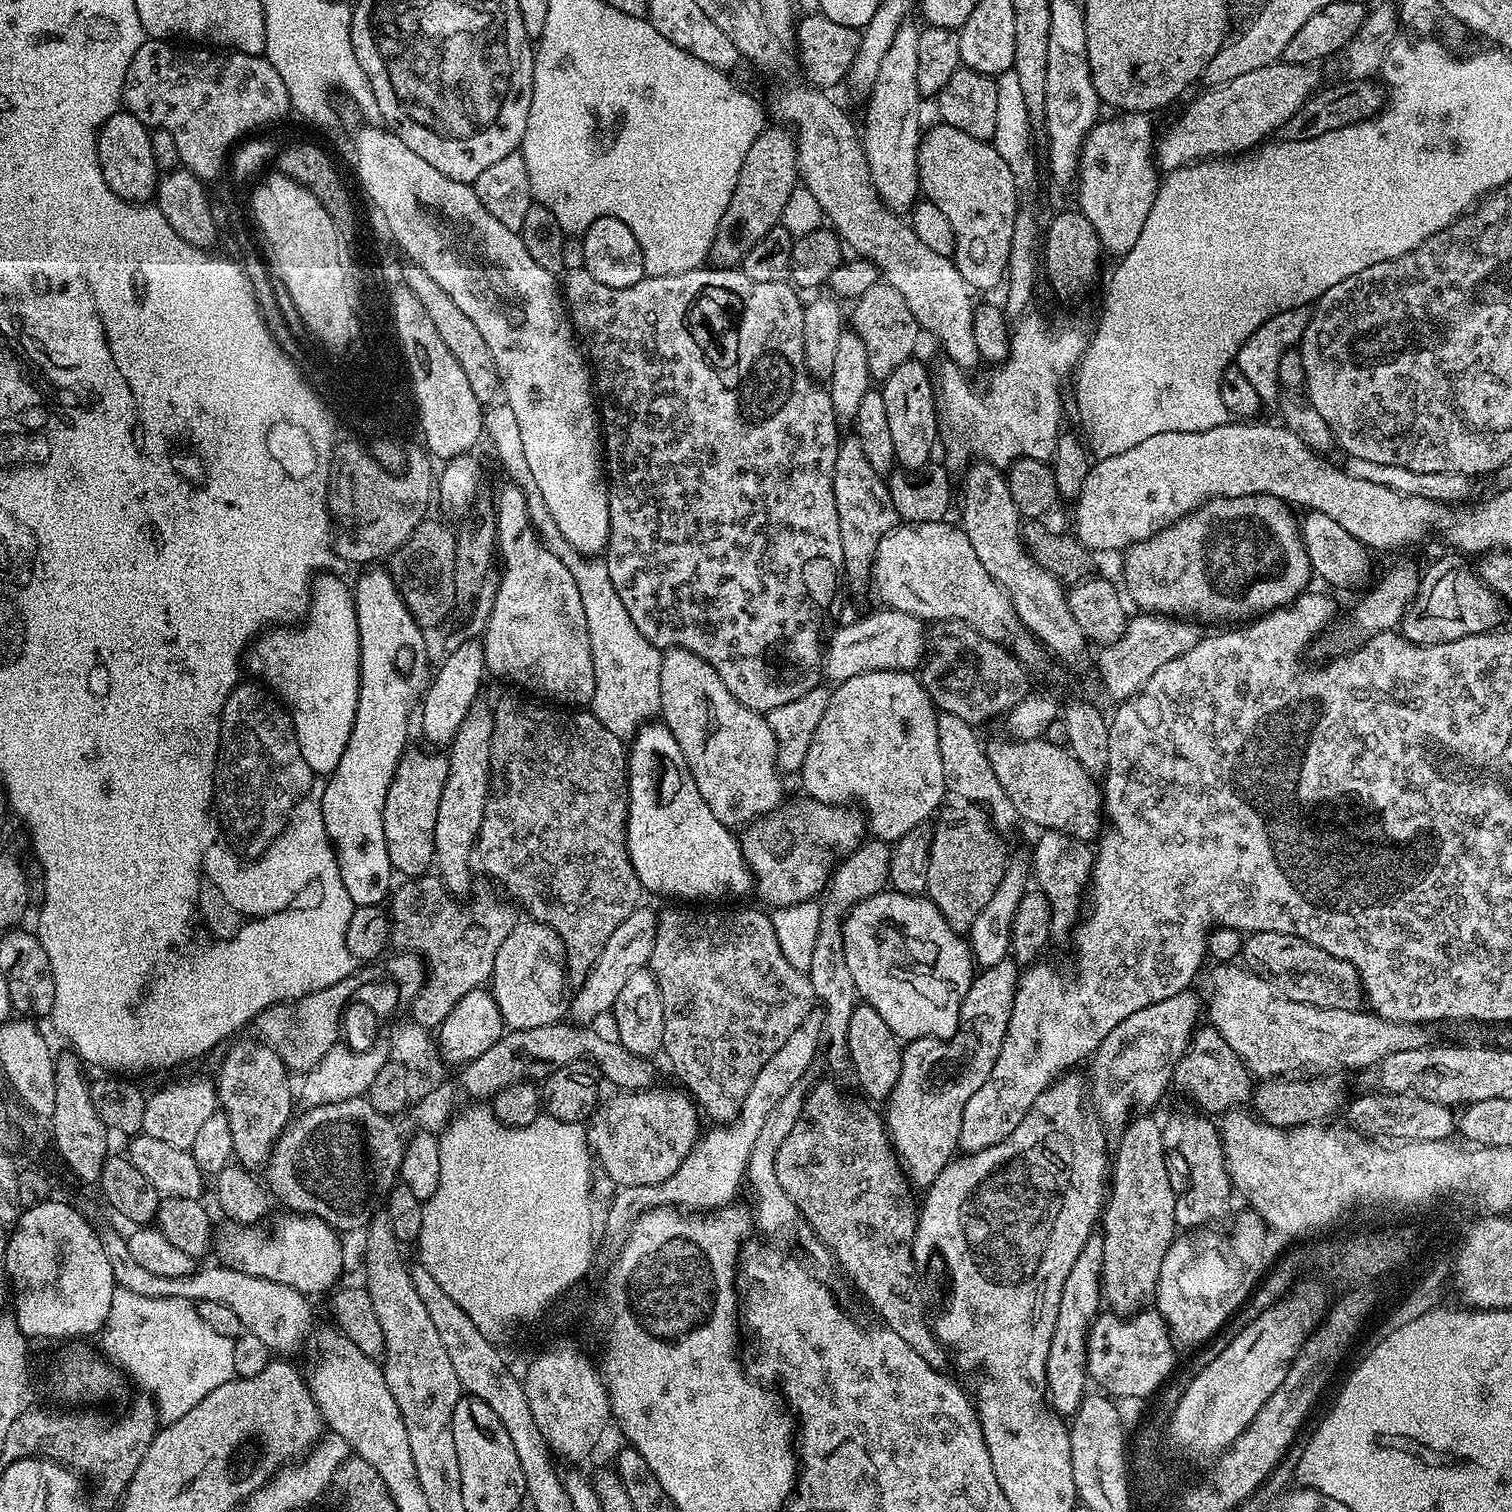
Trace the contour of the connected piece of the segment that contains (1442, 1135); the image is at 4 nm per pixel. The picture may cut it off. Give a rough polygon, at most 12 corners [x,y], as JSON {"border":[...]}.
{"border":[[1373,1092],[1344,1115],[1361,1135],[1440,1141],[1456,1130],[1449,1105]]}

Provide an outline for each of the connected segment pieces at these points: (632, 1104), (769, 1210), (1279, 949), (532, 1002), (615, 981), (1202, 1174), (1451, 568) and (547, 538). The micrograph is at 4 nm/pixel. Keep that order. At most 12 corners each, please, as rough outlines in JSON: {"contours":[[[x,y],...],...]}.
{"contours":[[[624,1090],[587,1125],[613,1185],[666,1182],[696,1147],[687,1091]],[[809,1085],[774,1106],[750,1154],[754,1220],[768,1236],[792,1232],[795,1206],[776,1155],[805,1115]],[[1253,932],[1242,960],[1294,1002],[1365,1003],[1349,960],[1294,934]],[[531,918],[498,946],[490,981],[512,1030],[566,1012],[562,938]],[[638,906],[610,934],[570,1000],[588,1026],[648,968],[657,913]],[[1176,1112],[1164,1150],[1188,1171],[1176,1223],[1200,1230],[1234,1197],[1217,1121]],[[1460,554],[1429,566],[1398,629],[1415,644],[1499,629],[1506,605]],[[534,478],[531,527],[574,574],[590,652],[590,711],[632,738],[660,710],[661,649],[626,614],[610,570],[560,533]]]}

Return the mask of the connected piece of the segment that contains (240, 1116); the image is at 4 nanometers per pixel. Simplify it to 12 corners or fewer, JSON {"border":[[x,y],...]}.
{"border":[[263,1041],[225,1056],[217,1099],[256,1170],[293,1117],[291,1073]]}

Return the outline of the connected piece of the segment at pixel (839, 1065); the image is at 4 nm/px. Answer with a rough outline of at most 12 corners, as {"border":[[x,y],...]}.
{"border":[[879,838],[837,863],[808,972],[822,1005],[828,1060],[846,1068],[858,993],[844,952],[845,916],[890,884]]}

